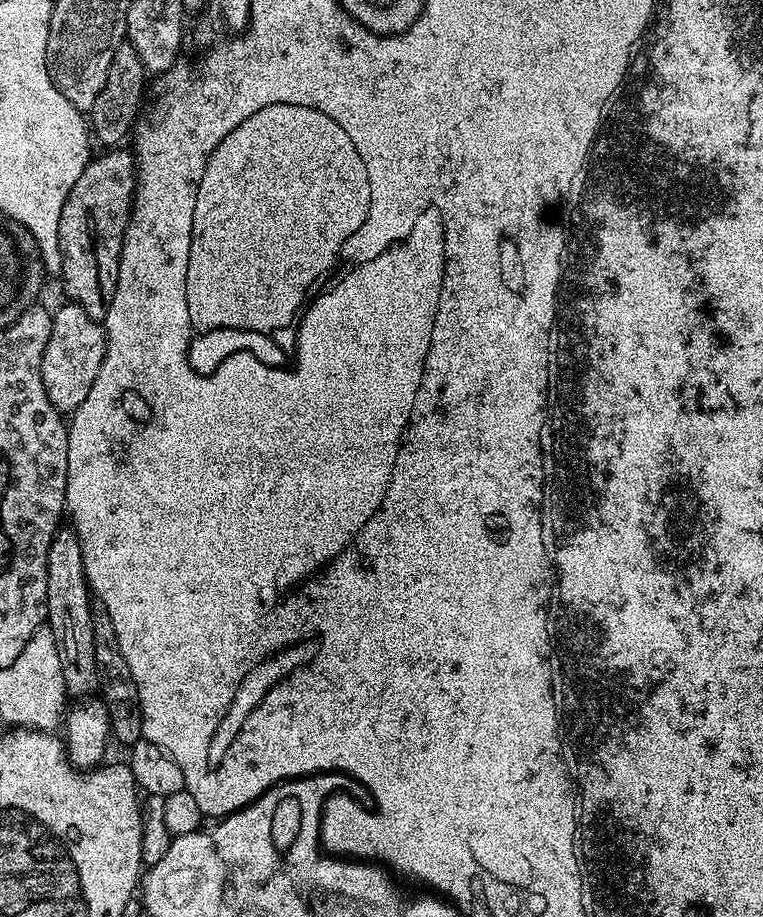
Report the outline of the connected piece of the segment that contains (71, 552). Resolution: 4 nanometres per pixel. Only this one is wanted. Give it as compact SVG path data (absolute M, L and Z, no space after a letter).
M61 527L50 542L50 550L46 558L46 594L48 595L46 624L51 628L58 642L65 689L71 695L73 692L76 698L95 693L100 686L100 671L94 662L94 626L92 625L94 600L90 595L88 576L84 573L82 546L71 527Z

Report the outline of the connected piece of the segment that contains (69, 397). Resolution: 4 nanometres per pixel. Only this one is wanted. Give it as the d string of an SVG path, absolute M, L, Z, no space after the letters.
M64 302L60 309L52 312L50 338L42 354L42 382L50 402L61 414L71 414L86 402L86 394L90 394L90 386L94 386L94 378L98 378L107 345L103 323L90 318L82 306Z

